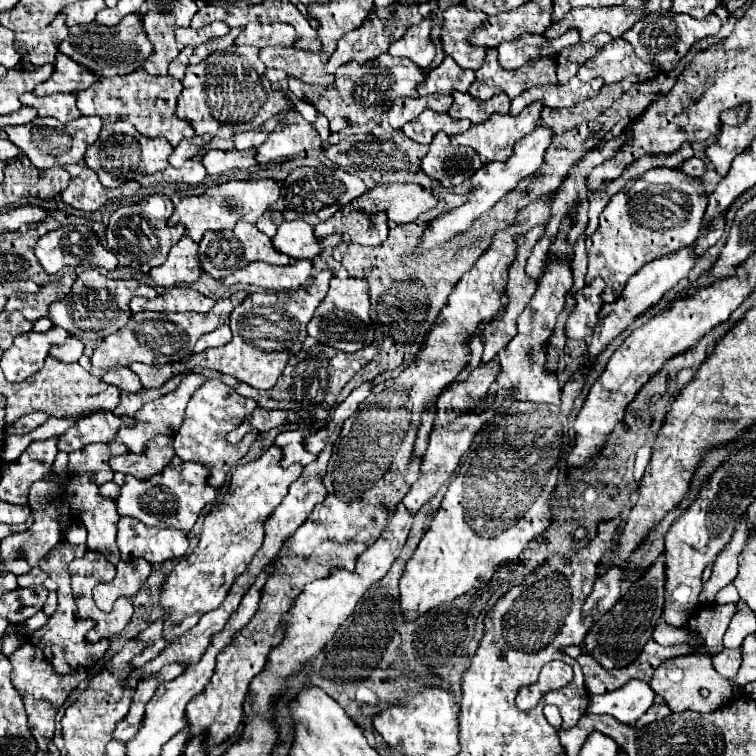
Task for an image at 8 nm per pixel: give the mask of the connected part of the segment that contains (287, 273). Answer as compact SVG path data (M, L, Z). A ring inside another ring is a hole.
M291 261L285 267L275 267L269 263L251 263L233 275L221 279L223 285L235 285L235 283L247 283L257 285L265 291L281 293L281 291L293 291L301 287L311 277L311 261Z

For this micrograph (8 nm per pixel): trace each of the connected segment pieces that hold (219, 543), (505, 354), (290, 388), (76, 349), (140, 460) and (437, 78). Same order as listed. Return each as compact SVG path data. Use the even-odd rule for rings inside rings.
M307 429L279 433L273 441L275 447L269 447L261 457L245 465L239 465L231 473L231 481L223 501L213 505L211 513L205 517L203 531L195 551L179 559L173 571L163 579L159 607L163 609L163 639L167 643L173 643L187 629L191 629L203 613L219 607L233 581L245 571L247 563L257 553L263 541L263 521L283 501L289 485L301 475L301 465L305 467L315 459L315 455L307 453L303 447L303 439L307 433ZM281 453L283 457L279 461Z
M553 243L551 259L547 263L547 271L545 271L543 279L537 283L537 291L535 291L533 299L529 301L527 309L517 319L517 335L511 339L511 343L507 343L507 347L503 347L503 351L499 351L501 373L495 381L495 385L491 385L489 395L495 395L499 389L515 387L515 393L513 393L515 399L523 399L523 401L529 399L529 401L537 401L537 403L559 405L561 389L559 389L557 377L551 375L551 373L545 373L543 365L545 365L547 339L553 333L557 315L563 309L565 293L573 285L571 265L569 265L571 259L573 259L573 249L571 247L567 247L565 243ZM529 351L533 351L533 355L535 355L533 359L529 357Z
M315 345L311 349L303 349L299 351L299 355L291 357L291 363L287 363L283 375L279 377L277 385L273 389L255 389L247 383L241 383L239 379L233 379L229 375L221 375L221 380L225 381L229 387L233 387L239 395L243 397L251 397L257 401L259 407L263 409L291 409L297 415L303 417L303 411L315 411L315 409L331 409L333 405L329 403L317 403L315 399L319 399L321 395L329 397L329 395L339 395L341 389L345 387L345 383L363 367L367 365L373 357L377 355L377 347L369 345L365 349L359 349L355 353L343 353L337 351L333 347L327 345Z
M67 337L67 341L63 345L53 345L49 355L59 359L61 363L75 363L83 355L83 343L75 337Z
M157 435L145 445L145 453L125 453L109 459L109 465L113 471L121 471L127 475L133 475L137 479L147 479L155 473L159 473L175 455L173 437L167 435Z
M449 55L443 59L443 63L439 67L435 67L429 75L427 81L433 85L433 89L437 91L419 91L419 95L427 95L427 93L443 93L449 95L451 91L441 91L445 87L451 87L453 91L461 91L465 93L469 89L469 85L475 81L475 71L471 69L461 69Z

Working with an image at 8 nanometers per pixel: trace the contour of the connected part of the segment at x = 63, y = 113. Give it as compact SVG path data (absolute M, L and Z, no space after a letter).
M23 93L21 103L35 107L39 117L55 117L61 123L69 123L69 121L75 121L77 117L81 117L81 113L77 109L75 93L55 93L49 97L37 97L31 93Z

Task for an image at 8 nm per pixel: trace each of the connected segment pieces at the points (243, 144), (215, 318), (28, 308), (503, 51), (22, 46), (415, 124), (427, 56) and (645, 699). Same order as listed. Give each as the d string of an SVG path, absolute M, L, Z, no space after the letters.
M271 119L267 125L261 125L261 127L251 129L251 131L237 133L237 135L233 137L233 141L235 141L235 149L245 151L245 149L259 147L259 145L261 145L261 143L267 139L267 135L269 135L269 133L275 129L275 125L277 125L277 119Z
M235 291L231 297L219 299L211 311L207 313L153 313L153 311L143 311L131 315L127 327L123 331L117 331L115 335L109 335L99 343L99 347L93 351L91 365L93 367L109 367L109 365L125 365L129 367L135 361L147 363L147 365L165 365L177 359L185 359L193 353L193 345L197 339L215 327L227 323L229 313L247 297L243 291Z
M65 273L61 279L43 285L37 293L15 293L7 299L5 311L19 311L23 313L29 321L35 321L39 317L47 315L47 307L53 301L59 301L67 295L75 281L75 273Z
M569 29L557 39L547 39L545 35L521 35L513 41L503 41L499 49L499 63L505 69L519 69L523 63L543 57L543 55L557 55L561 49L575 45L579 41L579 31Z
M57 17L51 25L35 33L15 33L15 47L23 61L29 63L55 63L59 43L69 35L69 27L63 17Z
M423 111L423 115L419 115L419 119L407 123L407 127L403 127L403 133L417 143L431 143L435 133L441 131L449 119L451 119L449 115L443 115L437 111Z
M427 17L423 23L409 27L407 33L389 47L389 55L407 57L419 63L419 67L427 69L435 57L435 47L431 41L431 19Z
M629 681L623 687L591 697L589 713L607 713L625 725L633 725L655 703L655 691L641 681Z

